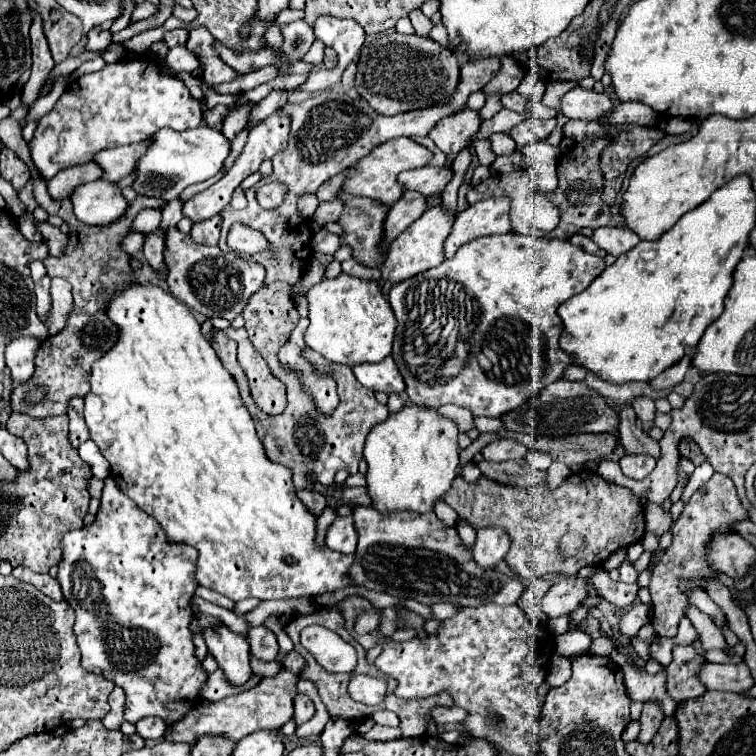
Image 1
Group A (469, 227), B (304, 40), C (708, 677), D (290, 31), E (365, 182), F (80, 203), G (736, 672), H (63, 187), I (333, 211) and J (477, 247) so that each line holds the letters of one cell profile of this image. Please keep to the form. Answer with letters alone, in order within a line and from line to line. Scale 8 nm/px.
A
B D
C G
E
F
H
I
J

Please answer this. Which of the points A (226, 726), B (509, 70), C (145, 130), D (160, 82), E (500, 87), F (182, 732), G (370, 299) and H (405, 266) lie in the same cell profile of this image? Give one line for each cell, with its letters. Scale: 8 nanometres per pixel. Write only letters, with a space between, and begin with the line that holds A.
A F
B E
C D
G
H

